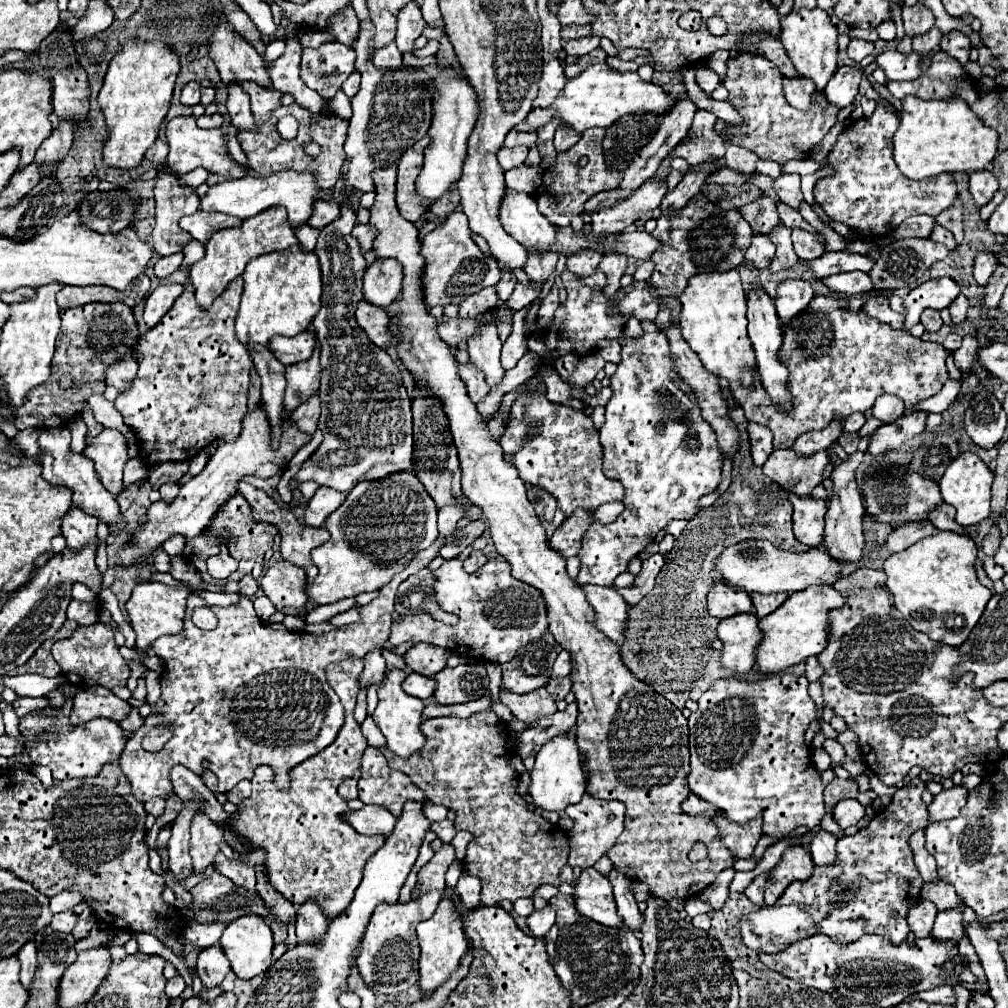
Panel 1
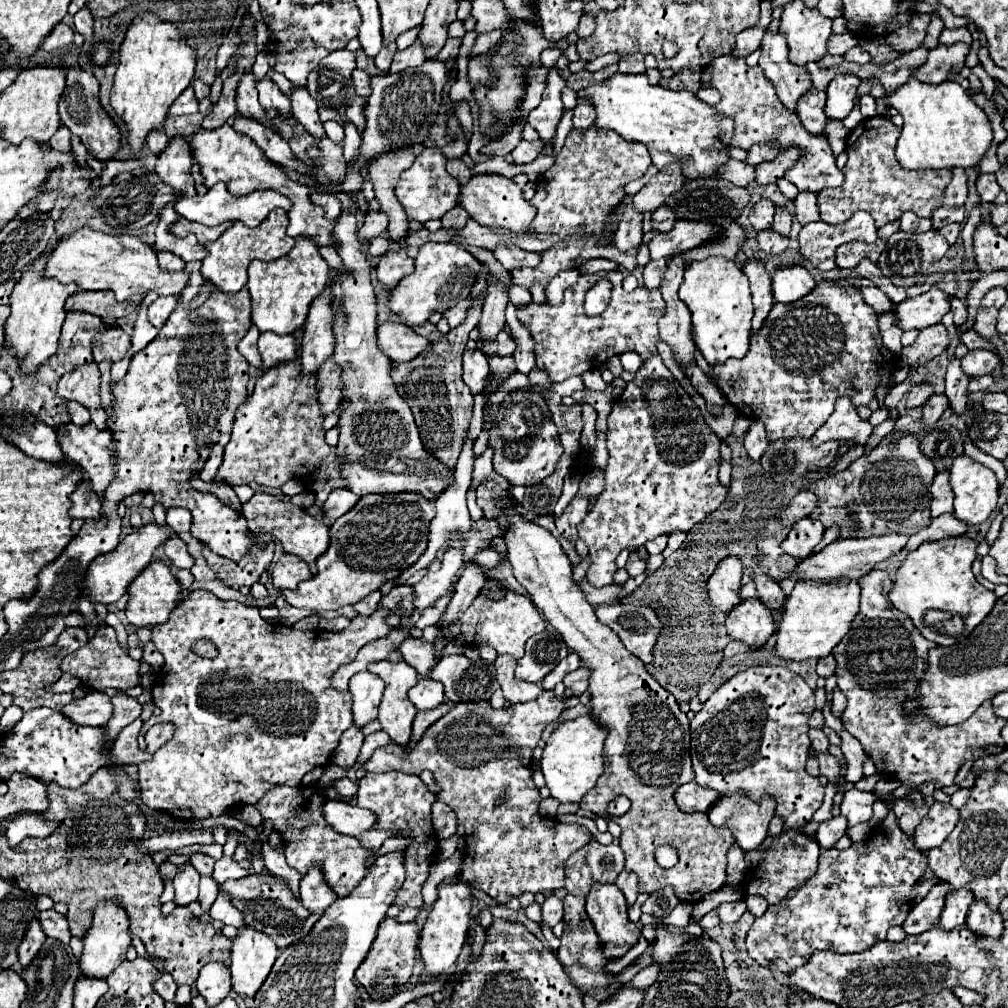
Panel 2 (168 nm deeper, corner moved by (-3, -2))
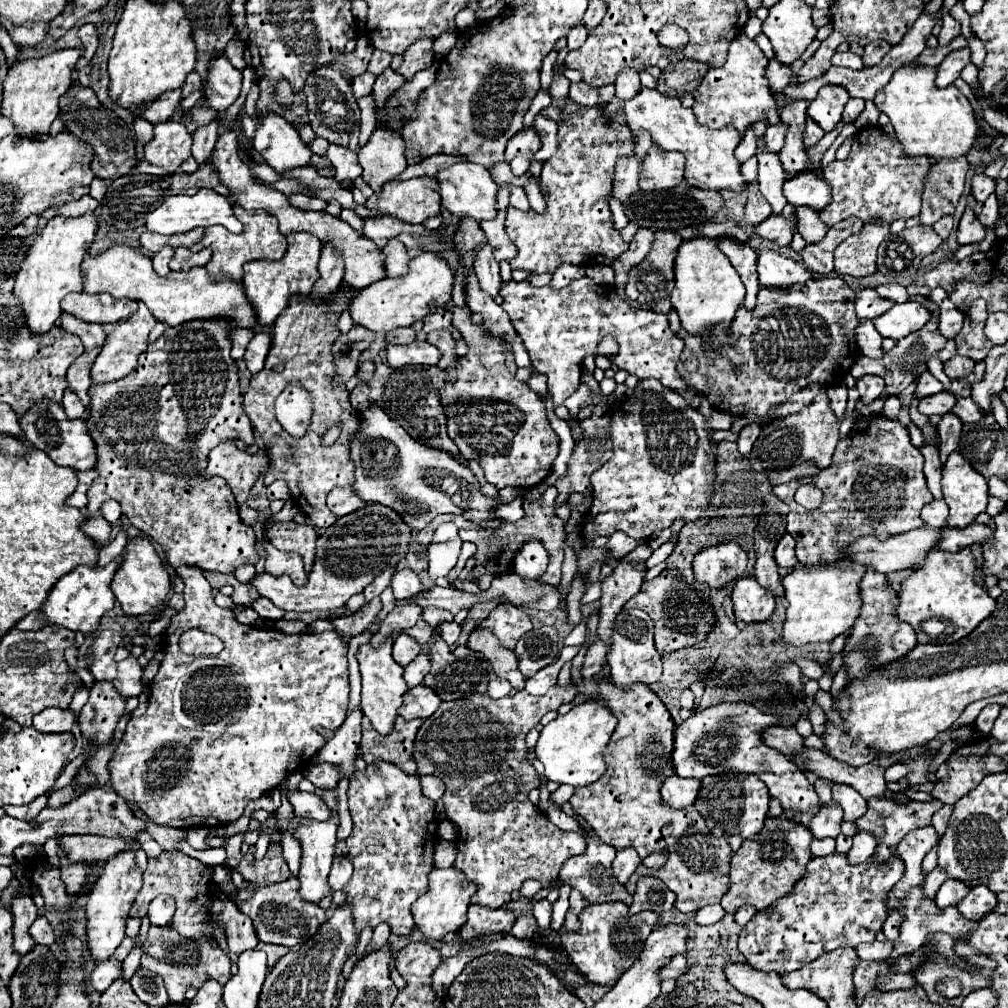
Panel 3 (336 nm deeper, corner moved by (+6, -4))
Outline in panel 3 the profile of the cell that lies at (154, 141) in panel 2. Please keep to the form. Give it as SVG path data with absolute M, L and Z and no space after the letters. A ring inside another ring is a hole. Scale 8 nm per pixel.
M137 116L133 122L133 128L135 128L135 136L141 144L147 144L151 140L151 136L153 136L153 124L151 122Z

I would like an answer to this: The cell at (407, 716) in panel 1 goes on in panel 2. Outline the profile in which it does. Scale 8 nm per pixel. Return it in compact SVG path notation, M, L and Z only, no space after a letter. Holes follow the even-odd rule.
M390 660L374 662L368 666L368 670L386 682L382 702L378 706L378 720L382 730L390 734L392 742L406 746L412 736L412 720L418 712L408 700L406 692L418 682L418 674L404 660L396 664Z

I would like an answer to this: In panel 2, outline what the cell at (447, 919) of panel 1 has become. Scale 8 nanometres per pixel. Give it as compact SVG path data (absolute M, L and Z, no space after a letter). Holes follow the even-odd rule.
M442 882L438 886L438 900L434 902L430 916L420 932L420 956L426 966L426 972L432 976L446 976L454 962L458 960L466 940L468 940L468 926L470 926L470 886L466 882Z

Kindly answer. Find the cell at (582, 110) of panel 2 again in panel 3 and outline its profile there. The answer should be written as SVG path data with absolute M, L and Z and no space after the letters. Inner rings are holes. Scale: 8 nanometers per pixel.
M571 82L569 98L579 106L595 106L599 102L599 90L587 82Z

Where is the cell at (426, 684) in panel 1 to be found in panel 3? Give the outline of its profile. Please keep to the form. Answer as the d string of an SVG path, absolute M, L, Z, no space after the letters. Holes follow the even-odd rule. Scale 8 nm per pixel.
M415 686L409 688L403 694L403 706L399 708L399 716L403 716L405 720L413 720L413 718L429 718L441 704L441 698L427 686Z

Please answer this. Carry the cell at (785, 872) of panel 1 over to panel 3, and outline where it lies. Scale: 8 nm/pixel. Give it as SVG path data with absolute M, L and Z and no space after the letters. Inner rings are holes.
M783 816L767 818L757 838L743 840L741 848L731 860L731 890L721 898L721 906L725 908L725 912L733 914L745 904L751 904L757 910L765 910L775 900L789 894L795 882L803 878L807 862L813 858L809 850L811 840L813 834L807 826Z

